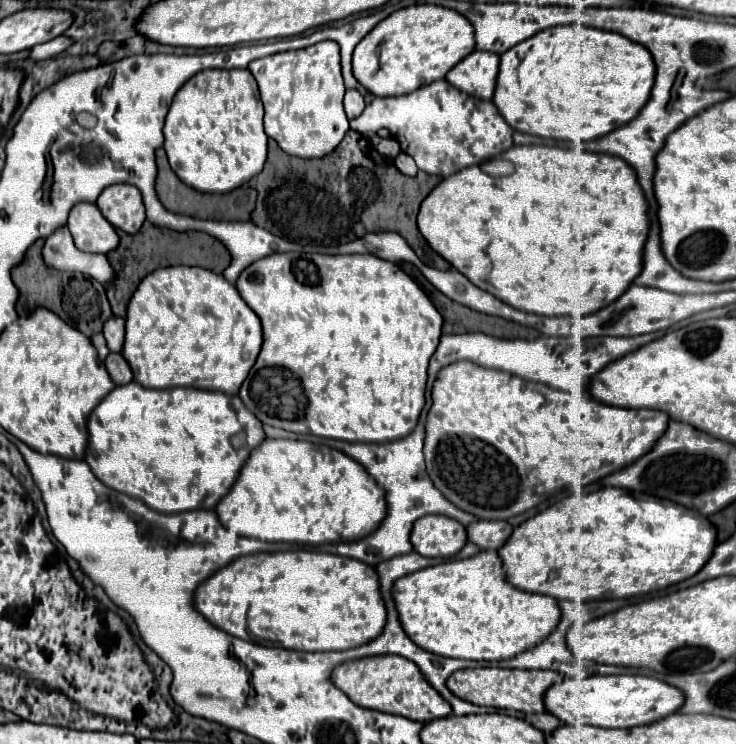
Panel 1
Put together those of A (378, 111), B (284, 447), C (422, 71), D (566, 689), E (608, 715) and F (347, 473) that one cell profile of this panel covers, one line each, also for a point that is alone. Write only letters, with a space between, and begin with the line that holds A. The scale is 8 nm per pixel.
A
B F
C
D E

